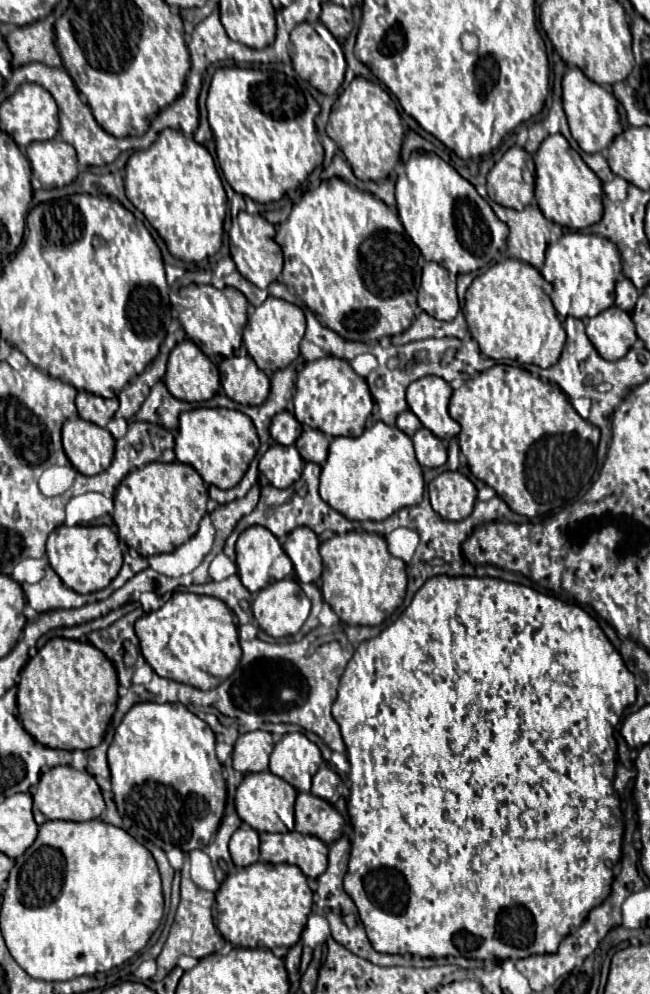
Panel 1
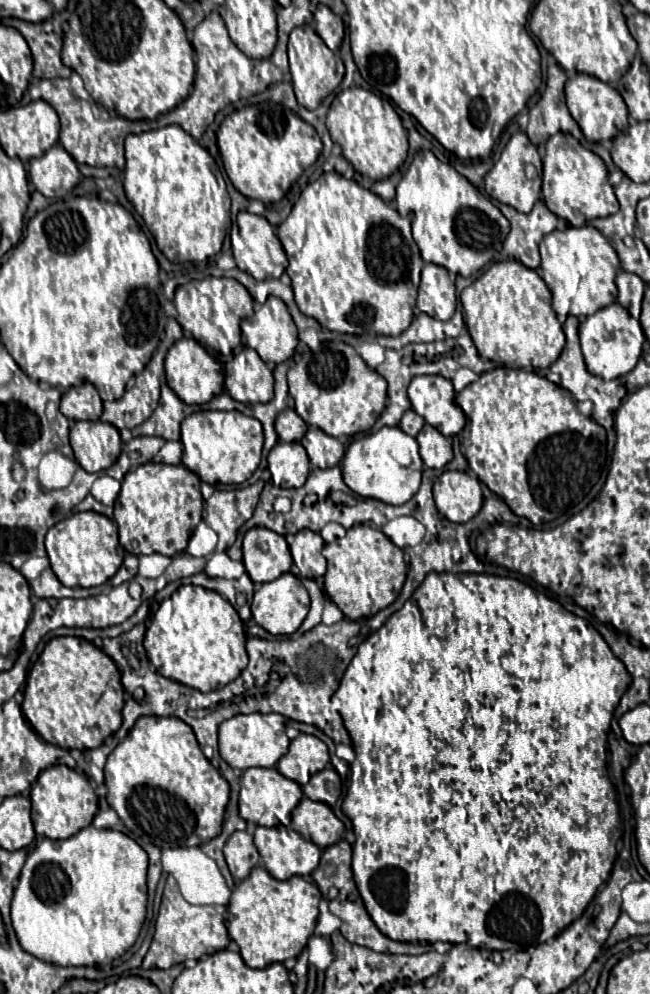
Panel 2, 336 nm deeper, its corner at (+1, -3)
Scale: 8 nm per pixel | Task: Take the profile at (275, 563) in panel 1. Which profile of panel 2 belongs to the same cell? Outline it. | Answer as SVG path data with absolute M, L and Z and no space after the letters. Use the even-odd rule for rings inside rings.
M251 528L243 538L243 564L255 584L265 584L291 570L285 538L267 528Z

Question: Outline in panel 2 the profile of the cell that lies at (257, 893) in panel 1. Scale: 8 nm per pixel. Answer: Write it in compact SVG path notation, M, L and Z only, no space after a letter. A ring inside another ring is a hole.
M255 866L251 874L235 886L227 906L227 930L237 942L245 964L251 968L265 968L273 962L297 958L315 930L319 900L321 894L313 882L301 876L281 882L265 868Z

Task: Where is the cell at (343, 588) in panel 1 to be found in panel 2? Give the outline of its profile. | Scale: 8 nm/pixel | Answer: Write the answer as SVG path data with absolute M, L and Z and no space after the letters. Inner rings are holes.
M367 524L353 526L343 538L325 544L323 556L327 560L325 592L349 620L369 618L377 614L395 602L403 588L407 574L405 554L379 528Z

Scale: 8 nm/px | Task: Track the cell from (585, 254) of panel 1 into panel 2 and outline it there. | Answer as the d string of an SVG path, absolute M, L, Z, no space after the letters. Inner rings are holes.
M593 226L553 230L541 242L541 278L553 294L553 310L557 318L565 322L567 314L591 316L597 310L609 306L617 298L615 274L619 270L619 258L609 240Z

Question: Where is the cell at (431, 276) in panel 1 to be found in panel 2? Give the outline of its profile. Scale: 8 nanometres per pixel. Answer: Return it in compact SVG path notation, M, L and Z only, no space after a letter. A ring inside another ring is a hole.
M425 264L421 272L417 308L435 320L449 320L455 312L455 284L449 272L437 264Z

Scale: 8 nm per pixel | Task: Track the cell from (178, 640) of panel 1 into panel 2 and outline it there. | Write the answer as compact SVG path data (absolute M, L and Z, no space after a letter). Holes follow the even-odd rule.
M189 584L189 586L179 586L179 590L161 604L161 608L157 610L153 622L149 624L145 632L143 644L147 650L147 658L151 660L151 664L157 668L161 676L175 680L183 686L195 688L199 692L213 692L227 686L245 670L247 666L245 640L247 640L247 634L235 608L215 590Z

